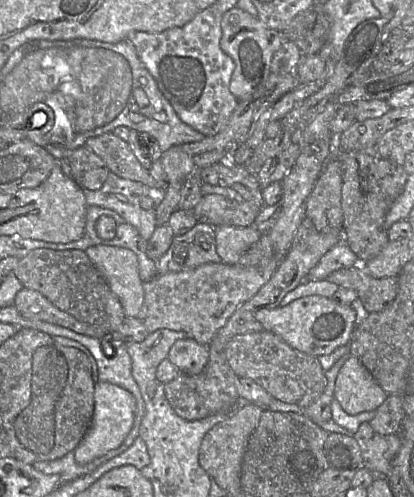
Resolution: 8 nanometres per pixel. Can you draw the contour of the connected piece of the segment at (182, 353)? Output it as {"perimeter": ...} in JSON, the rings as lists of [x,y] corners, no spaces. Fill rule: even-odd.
{"perimeter":[[[193,338],[179,339],[171,346],[167,359],[180,373],[197,375],[204,370],[208,362],[209,348]]]}

